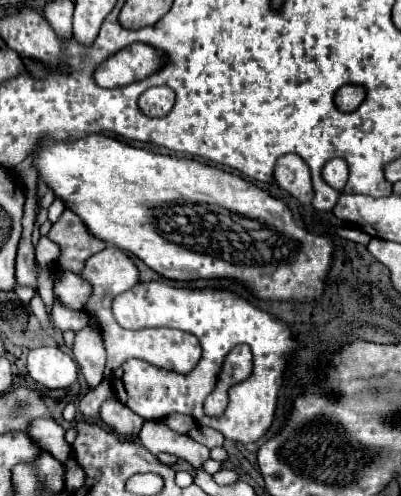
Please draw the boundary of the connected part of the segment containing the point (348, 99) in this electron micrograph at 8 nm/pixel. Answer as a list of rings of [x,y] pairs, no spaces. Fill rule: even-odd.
[[[345,85],[345,87],[341,87],[337,91],[335,105],[337,105],[337,109],[349,113],[349,111],[357,109],[363,103],[363,99],[365,99],[365,87],[361,87],[361,85]]]

